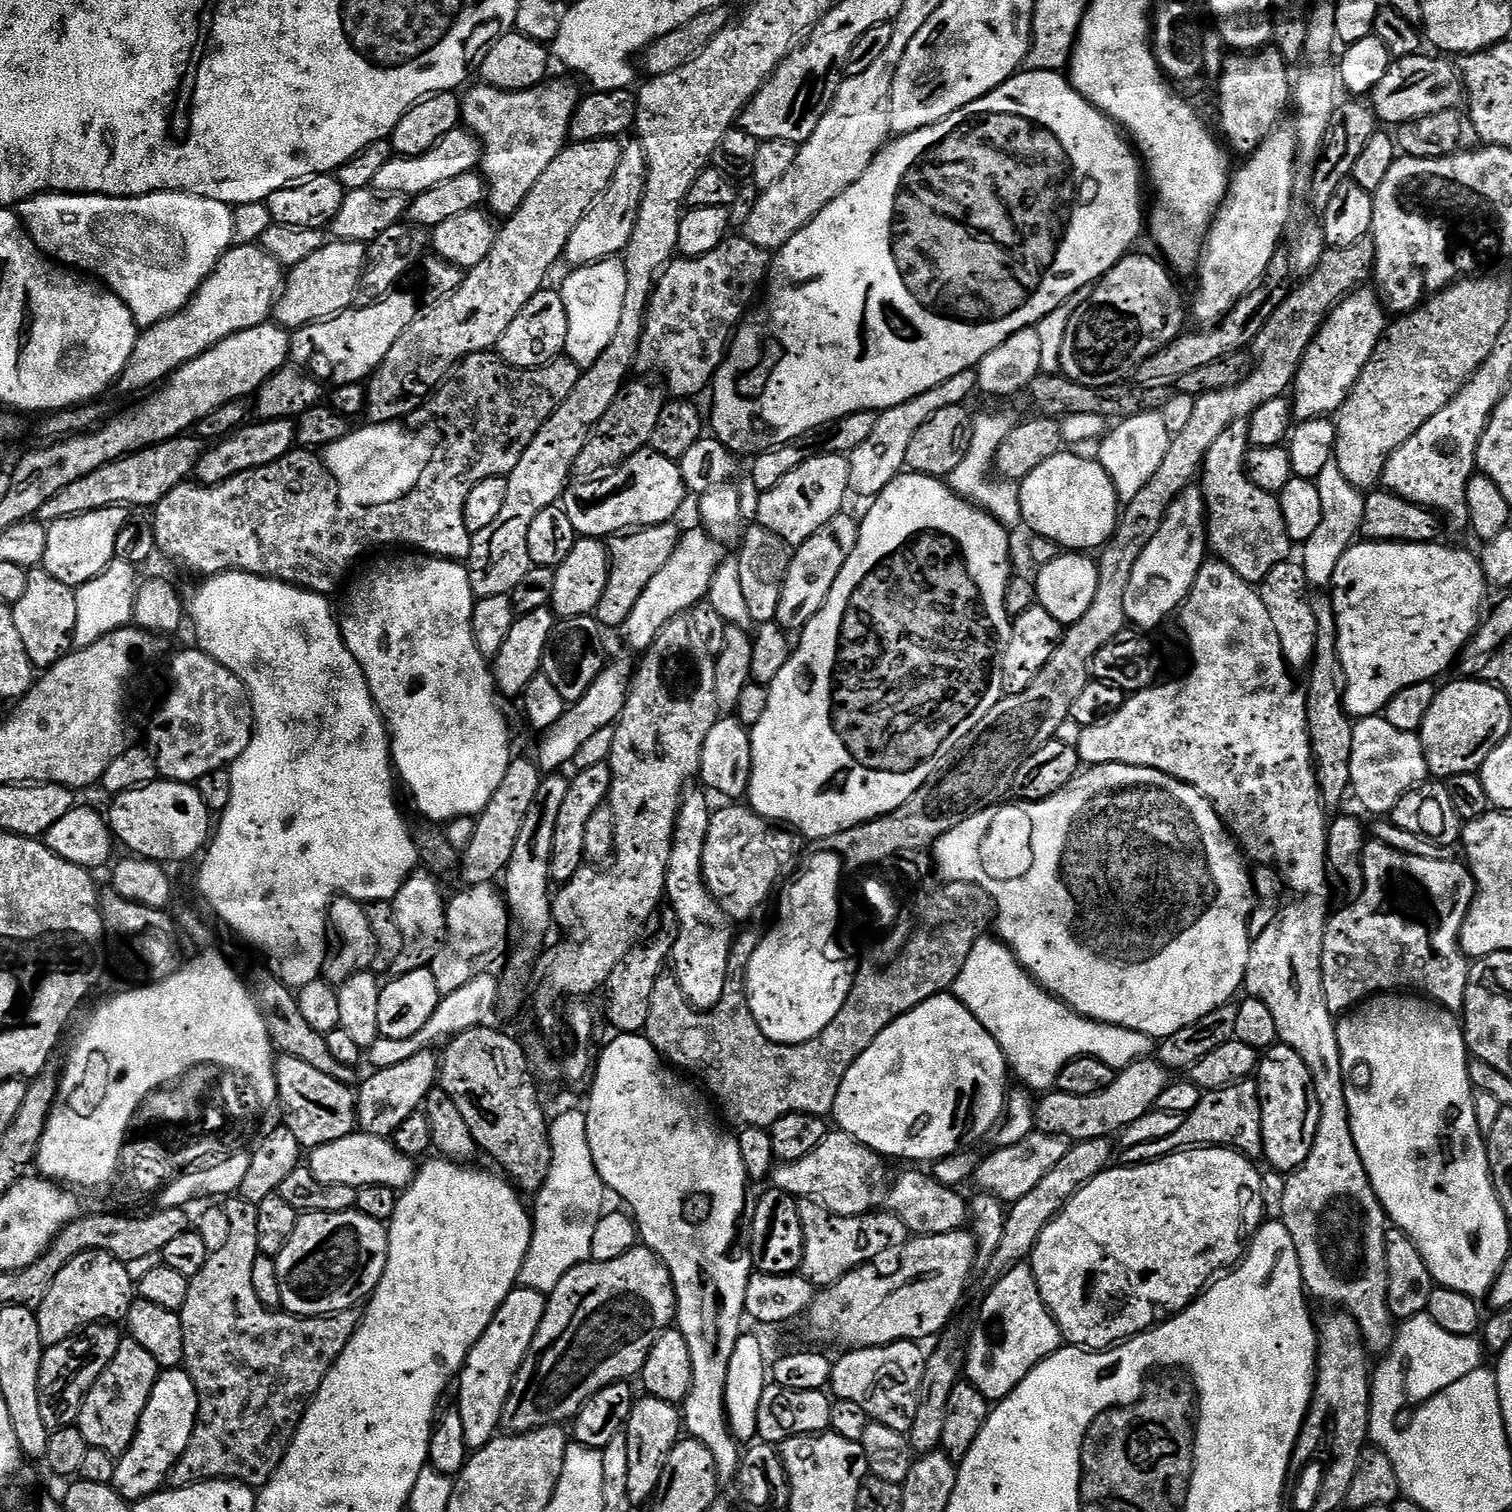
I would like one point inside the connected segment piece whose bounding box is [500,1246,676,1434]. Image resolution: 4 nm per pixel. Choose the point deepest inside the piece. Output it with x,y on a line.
601,1321

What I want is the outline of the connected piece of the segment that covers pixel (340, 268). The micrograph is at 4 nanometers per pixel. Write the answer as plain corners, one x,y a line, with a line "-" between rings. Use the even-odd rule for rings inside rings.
333,239
325,242
322,250
314,250
310,258
298,262
298,266
287,269
284,287
276,298
275,323
285,330
295,330
347,312
356,299
367,253
367,247
358,242

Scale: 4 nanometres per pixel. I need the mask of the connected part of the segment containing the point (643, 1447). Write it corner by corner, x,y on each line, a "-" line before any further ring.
647,1394
641,1397
641,1400
639,1397
633,1403
630,1418
624,1429
626,1447
630,1453
628,1493
633,1506
644,1503
647,1505
659,1493
660,1483
664,1481
666,1462
670,1458
670,1450
674,1450
674,1446
682,1438
681,1409
662,1398
654,1398

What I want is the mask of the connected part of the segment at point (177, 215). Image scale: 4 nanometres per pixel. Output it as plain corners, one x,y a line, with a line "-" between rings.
45,192
21,200
18,215
41,254
95,277
122,298
140,330
183,310
234,244
233,209
189,192
151,192
145,196

